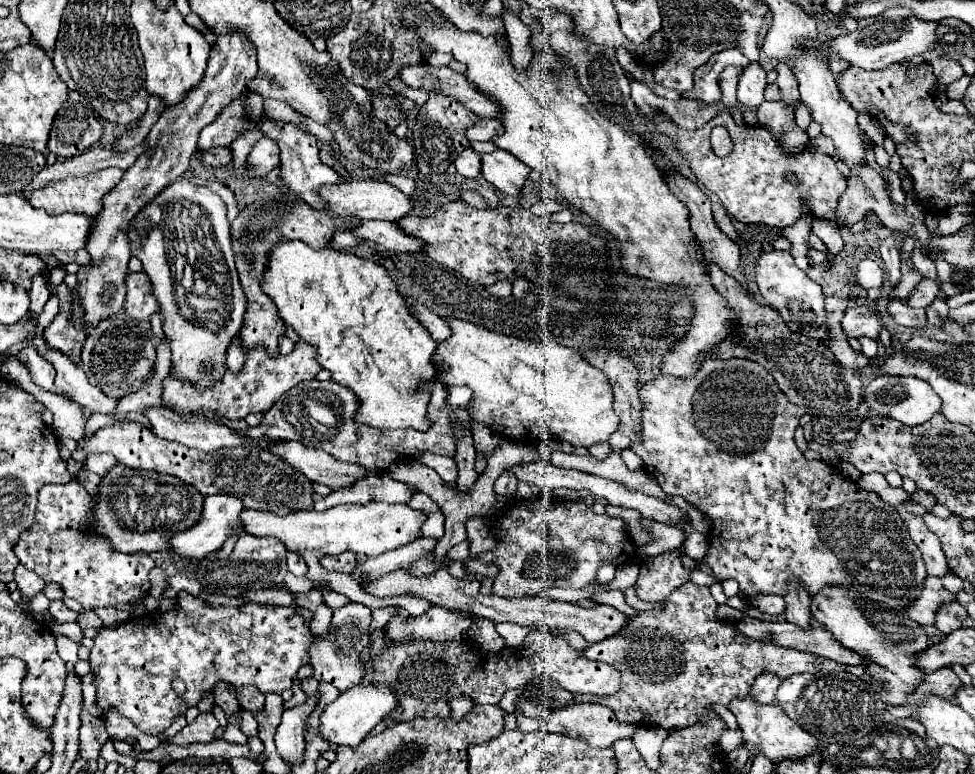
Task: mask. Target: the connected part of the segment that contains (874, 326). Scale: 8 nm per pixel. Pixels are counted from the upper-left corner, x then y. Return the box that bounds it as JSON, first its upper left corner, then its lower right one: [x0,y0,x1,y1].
[842,303,884,337]

